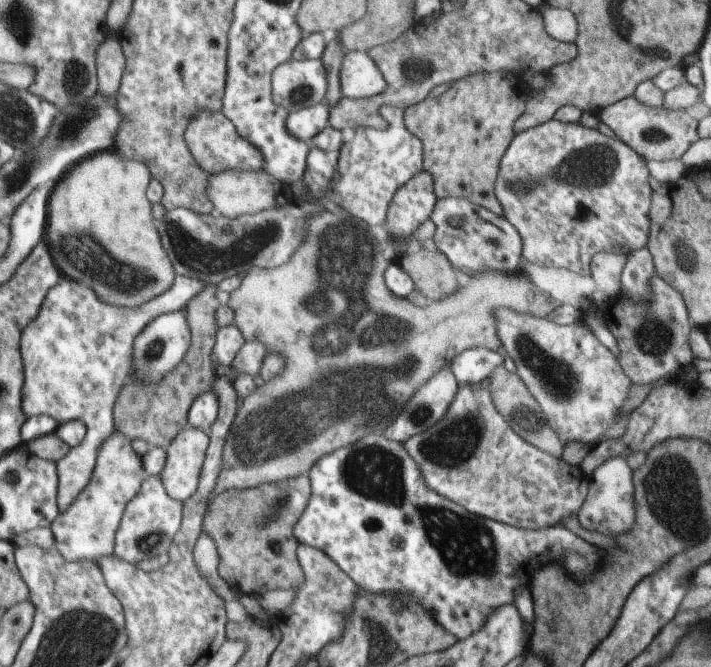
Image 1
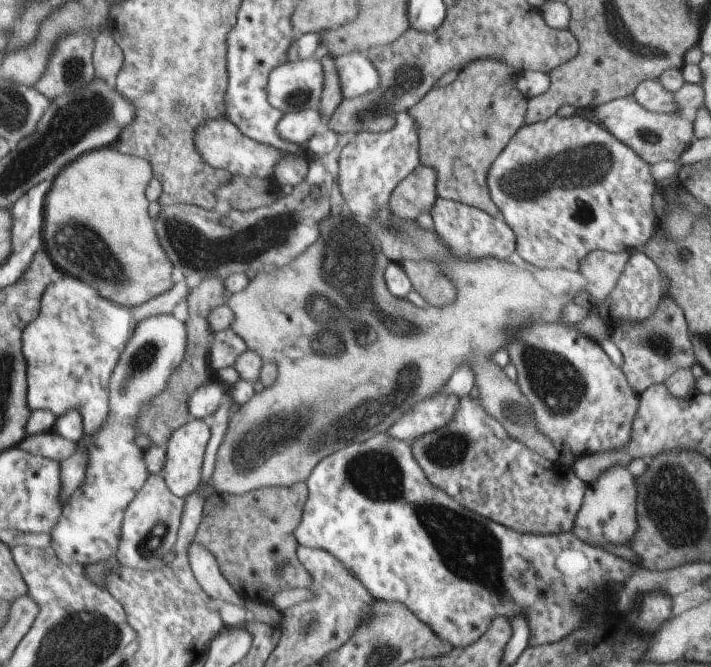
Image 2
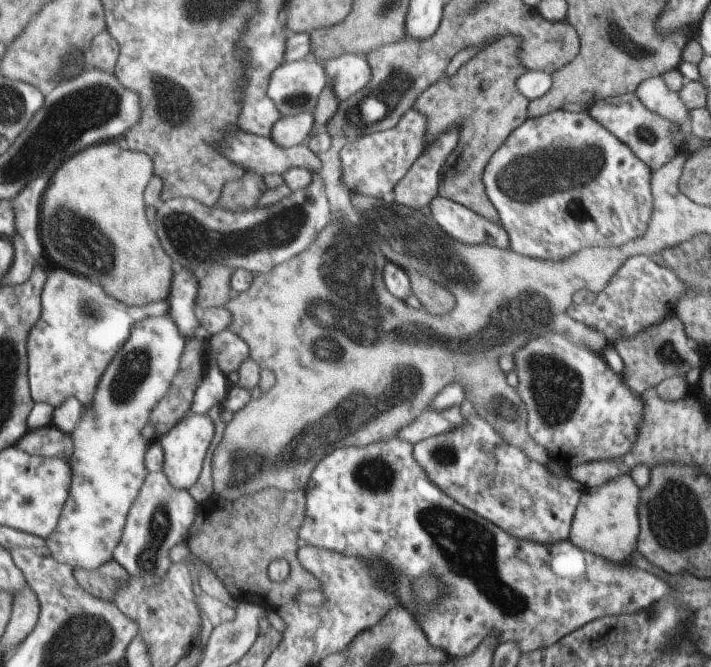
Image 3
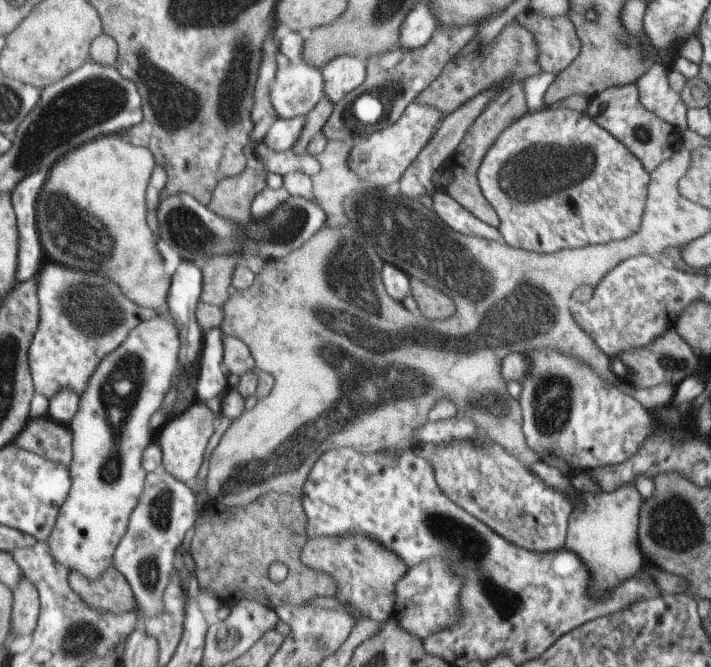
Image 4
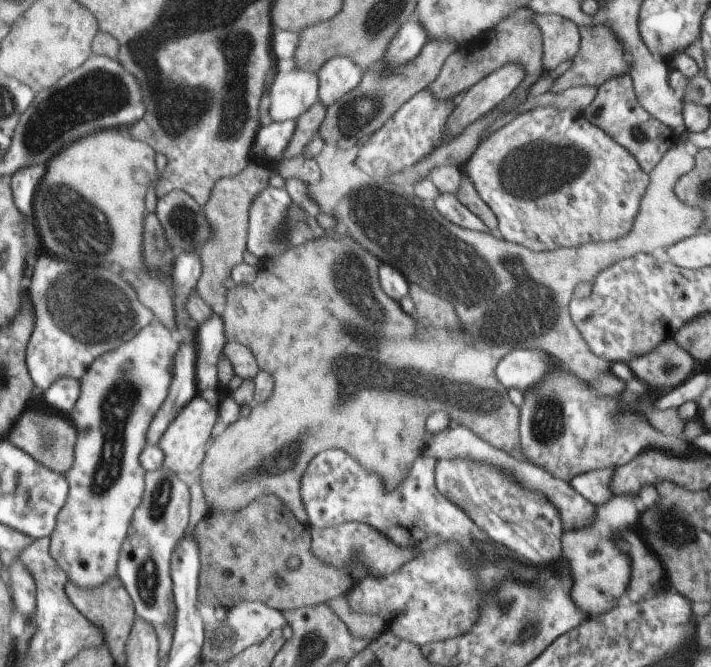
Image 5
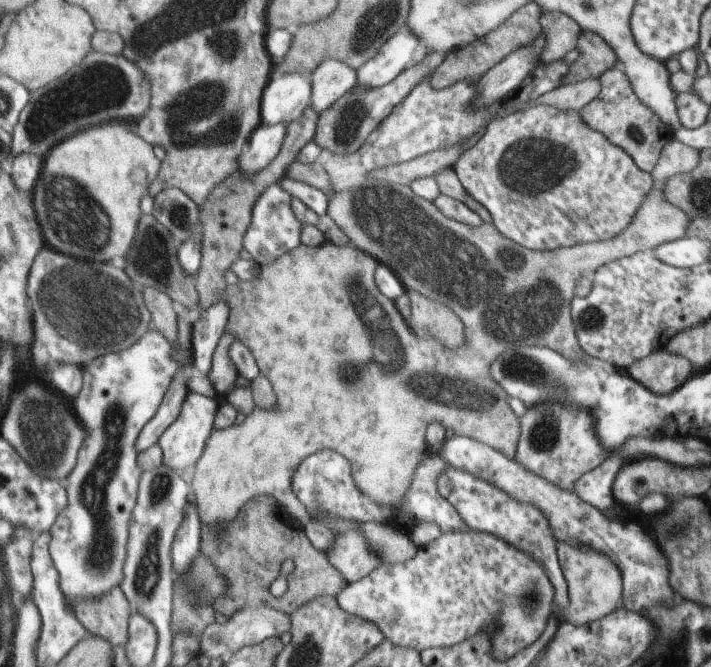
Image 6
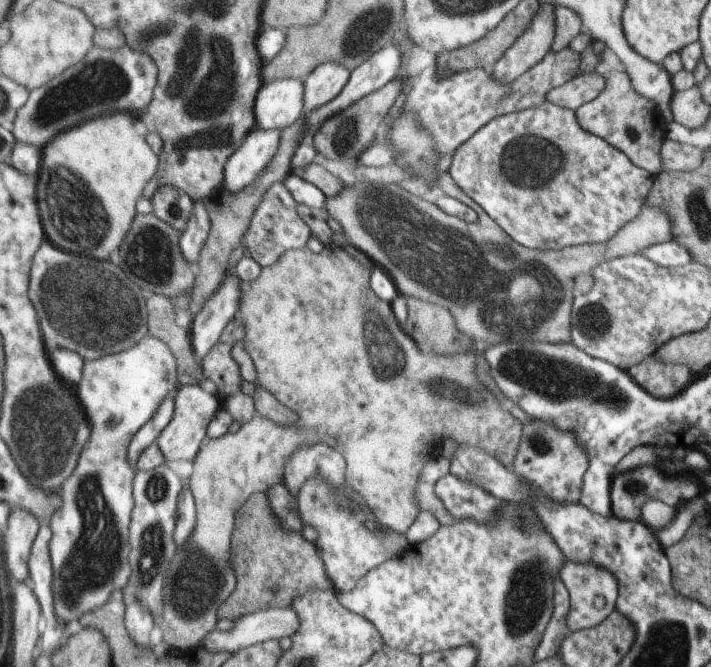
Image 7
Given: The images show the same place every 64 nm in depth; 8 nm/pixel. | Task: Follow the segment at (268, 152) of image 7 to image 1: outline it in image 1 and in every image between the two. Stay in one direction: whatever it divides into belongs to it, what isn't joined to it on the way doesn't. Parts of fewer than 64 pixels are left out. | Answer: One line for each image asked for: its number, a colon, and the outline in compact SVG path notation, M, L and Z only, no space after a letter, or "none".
1: M321 100L315 106L291 112L291 118L287 120L287 128L291 134L299 136L299 140L311 142L321 130L329 128L329 114L331 114L329 102Z
2: M313 108L297 114L285 114L279 124L279 134L283 140L307 146L311 136L323 132L325 128L327 128L327 118L319 112L319 108Z
3: M311 112L295 114L295 116L281 116L281 120L271 130L271 142L281 148L293 148L307 144L315 128L315 116Z
4: M295 116L291 120L277 118L277 122L267 130L263 140L271 150L285 152L295 146L299 136L303 134L303 128L305 128L305 116Z
5: M289 120L289 122L273 122L259 130L259 136L255 136L255 144L263 150L267 162L279 160L283 156L287 144L295 136L295 128L297 120Z
6: M275 124L275 126L259 126L249 136L247 152L239 156L239 172L253 176L255 172L261 172L279 156L279 150L283 148L283 140L287 136L289 124Z

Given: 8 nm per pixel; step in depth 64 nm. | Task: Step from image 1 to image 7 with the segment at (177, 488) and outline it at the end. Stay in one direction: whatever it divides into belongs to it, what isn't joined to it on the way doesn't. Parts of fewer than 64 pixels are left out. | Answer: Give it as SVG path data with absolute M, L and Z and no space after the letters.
M179 386L179 396L177 396L177 412L173 422L165 428L165 432L161 432L159 436L159 446L167 458L167 462L179 462L179 460L187 460L187 462L195 462L197 460L197 450L201 450L201 440L205 438L205 430L209 430L211 418L215 418L217 410L217 402L213 396L209 396L207 392L203 392L199 386Z

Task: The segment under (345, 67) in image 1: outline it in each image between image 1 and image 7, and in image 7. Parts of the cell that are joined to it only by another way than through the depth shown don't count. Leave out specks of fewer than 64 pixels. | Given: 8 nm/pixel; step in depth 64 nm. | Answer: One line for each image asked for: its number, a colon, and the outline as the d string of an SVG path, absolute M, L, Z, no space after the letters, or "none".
2: M365 52L337 56L335 68L341 84L341 96L347 100L377 92L383 84L379 78L379 70L375 70L375 64L365 56Z
3: M339 56L325 62L323 70L327 74L327 80L333 84L333 94L339 102L349 100L363 90L369 90L373 82L373 70L367 62L367 56Z
4: M339 56L329 60L321 68L321 74L325 80L325 98L337 104L351 92L361 90L363 80L367 80L367 66L363 58Z
5: M331 58L327 60L317 76L319 76L319 102L327 108L335 104L335 100L353 92L363 80L365 68L355 64L349 58Z
6: M327 60L323 62L313 74L313 92L311 92L311 108L321 112L329 108L337 98L343 98L351 92L359 78L357 72L341 60Z
7: M337 62L321 64L317 66L309 76L305 76L305 96L303 96L303 106L305 114L315 112L317 108L325 106L333 98L343 92L351 78L351 70Z

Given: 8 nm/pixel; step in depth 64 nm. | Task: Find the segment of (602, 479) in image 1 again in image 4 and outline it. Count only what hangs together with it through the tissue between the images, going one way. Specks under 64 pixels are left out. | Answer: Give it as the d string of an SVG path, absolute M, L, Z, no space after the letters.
M623 484L615 492L597 490L595 494L579 494L579 508L573 510L571 532L567 532L565 548L579 552L579 556L583 556L583 560L589 564L595 576L595 582L589 588L593 594L603 588L613 588L621 580L639 572L643 562L637 550L639 506L641 494L633 484Z

